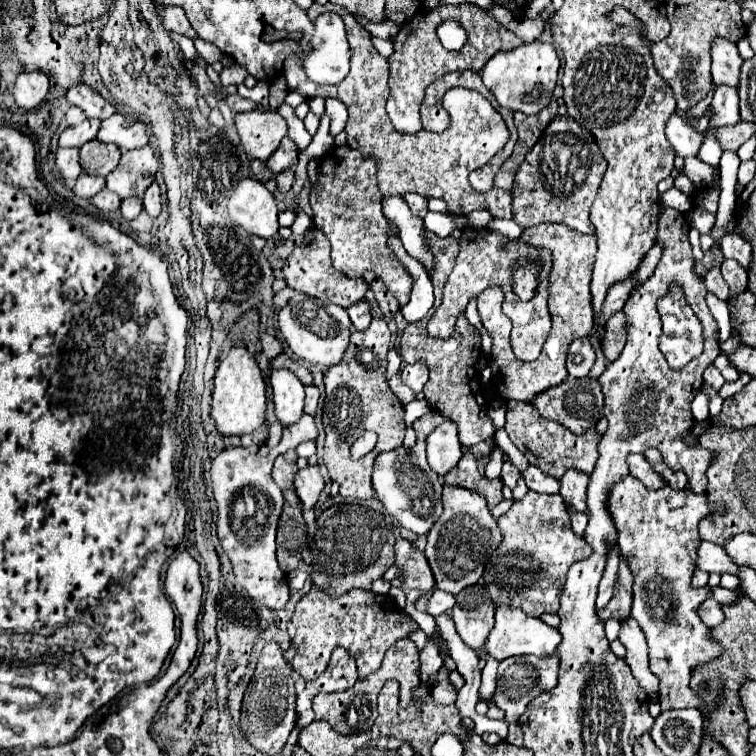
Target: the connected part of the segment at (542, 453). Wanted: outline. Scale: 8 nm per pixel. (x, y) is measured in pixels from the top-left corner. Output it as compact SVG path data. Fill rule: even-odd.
M509 401L507 403L507 425L505 431L509 433L511 441L517 445L519 451L523 451L531 465L539 467L543 473L559 479L567 469L579 469L583 473L591 473L597 461L597 445L601 441L601 435L595 429L587 429L583 435L571 433L567 427L555 421L547 421L535 411L529 403ZM589 465L589 467L583 467Z

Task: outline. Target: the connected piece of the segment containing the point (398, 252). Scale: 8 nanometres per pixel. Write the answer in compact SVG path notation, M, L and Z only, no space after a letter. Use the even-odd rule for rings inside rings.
M389 235L387 247L395 253L395 257L405 265L405 269L413 277L413 293L411 293L411 299L409 299L407 307L401 307L401 313L409 323L419 321L433 307L431 279L429 279L425 267L405 251L405 247L403 247L403 243L401 243L401 239L397 235Z

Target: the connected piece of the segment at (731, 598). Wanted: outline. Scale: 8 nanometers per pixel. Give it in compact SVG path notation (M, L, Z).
M719 585L719 587L715 587L715 589L711 591L711 597L713 597L717 603L721 603L721 605L727 605L727 603L735 603L739 593L741 593L741 589L737 589L737 591L731 591L731 589L723 589L723 587Z

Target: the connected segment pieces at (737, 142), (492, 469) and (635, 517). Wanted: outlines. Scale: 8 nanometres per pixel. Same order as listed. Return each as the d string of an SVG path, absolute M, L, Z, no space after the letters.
M739 121L737 125L731 125L731 127L715 129L715 137L723 151L737 151L753 133L755 133L755 125L745 121Z
M494 447L491 451L491 460L485 467L487 478L499 477L502 470L504 451L500 447Z
M627 475L623 481L613 485L609 493L609 511L615 519L617 531L619 531L619 551L629 559L631 571L635 575L633 583L633 609L631 617L641 625L647 645L649 645L649 667L659 677L661 689L659 689L659 703L661 709L675 709L675 707L699 707L697 695L689 689L689 677L693 667L713 661L721 647L711 641L709 627L701 623L697 609L699 605L709 597L709 589L689 589L691 575L695 571L697 563L697 545L699 545L699 533L697 525L699 521L711 513L711 505L705 495L697 495L691 489L675 491L668 485L659 490L647 489L639 479Z

